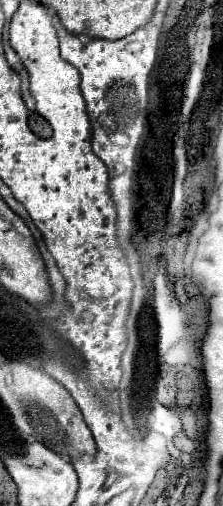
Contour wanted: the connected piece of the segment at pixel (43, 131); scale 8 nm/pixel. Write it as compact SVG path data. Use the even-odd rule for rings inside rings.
M31 113L31 119L29 119L29 125L31 125L31 131L43 139L51 137L51 127L49 123L39 115L39 113Z

